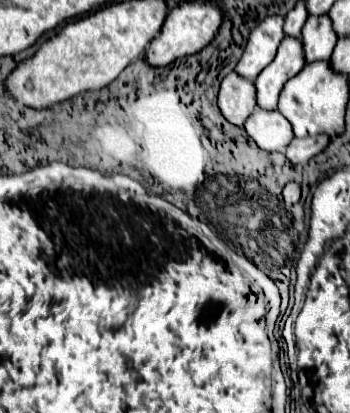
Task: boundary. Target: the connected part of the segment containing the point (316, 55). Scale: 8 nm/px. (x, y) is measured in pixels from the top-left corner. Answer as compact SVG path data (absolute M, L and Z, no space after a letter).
M314 16L308 18L302 28L302 50L304 50L304 62L320 62L328 60L330 52L334 50L334 32L330 32L330 20L328 16Z

